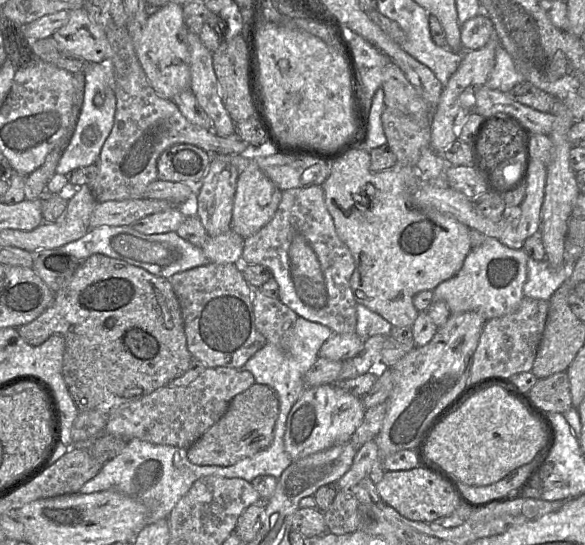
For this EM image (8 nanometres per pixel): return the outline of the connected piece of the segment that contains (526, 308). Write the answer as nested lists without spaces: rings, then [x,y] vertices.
[[[524,297],[510,313],[485,322],[472,357],[470,375],[465,390],[494,377],[510,378],[518,373],[531,372],[543,335],[549,301]]]

